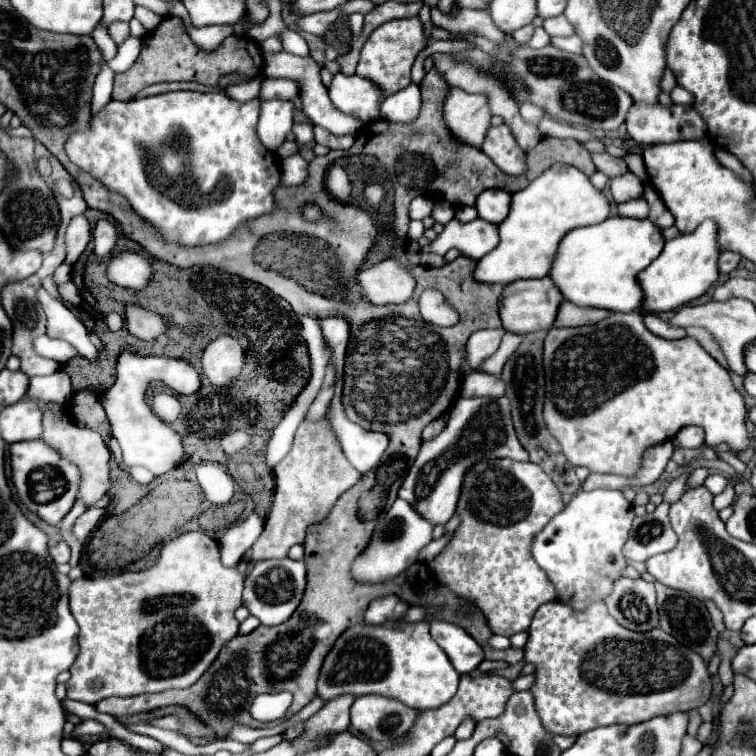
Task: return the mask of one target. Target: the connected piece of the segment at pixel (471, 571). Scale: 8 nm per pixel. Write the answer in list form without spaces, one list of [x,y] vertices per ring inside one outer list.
[[[511,459],[477,463],[465,477],[457,505],[461,525],[429,569],[451,591],[467,597],[487,617],[493,633],[511,637],[527,631],[537,607],[557,599],[547,573],[533,563],[529,543],[563,507],[563,495],[539,465]]]

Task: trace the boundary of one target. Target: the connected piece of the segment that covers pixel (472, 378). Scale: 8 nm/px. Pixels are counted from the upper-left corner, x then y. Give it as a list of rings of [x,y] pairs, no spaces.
[[[473,371],[465,377],[461,385],[463,397],[501,397],[505,393],[505,383],[501,377],[485,373],[485,371]]]

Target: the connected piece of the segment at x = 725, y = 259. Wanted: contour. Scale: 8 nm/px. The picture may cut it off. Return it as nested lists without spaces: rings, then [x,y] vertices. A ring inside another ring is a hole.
[[[723,251],[721,257],[719,257],[719,269],[721,273],[731,273],[741,261],[741,255],[739,253],[733,253],[733,251]]]

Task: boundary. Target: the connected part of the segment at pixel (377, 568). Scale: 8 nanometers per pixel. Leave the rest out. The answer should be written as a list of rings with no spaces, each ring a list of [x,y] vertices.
[[[397,499],[393,507],[385,513],[383,521],[377,523],[369,547],[355,559],[351,569],[353,579],[361,583],[379,583],[403,573],[405,569],[409,569],[409,565],[417,561],[419,551],[431,543],[433,539],[431,533],[433,533],[433,523],[425,521],[425,517],[419,517],[419,513],[413,507],[409,507],[407,501]]]

